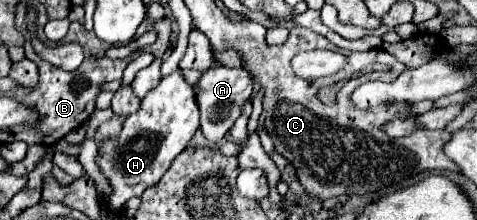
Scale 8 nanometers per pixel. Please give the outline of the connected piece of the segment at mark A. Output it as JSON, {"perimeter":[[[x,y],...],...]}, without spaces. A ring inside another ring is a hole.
{"perimeter":[[[218,66],[202,74],[202,78],[194,84],[194,92],[198,98],[198,108],[202,112],[202,132],[208,144],[216,146],[216,142],[220,142],[226,136],[226,132],[236,122],[236,118],[242,114],[242,104],[252,98],[254,88],[252,88],[252,78],[244,68],[234,70],[234,68]]]}

